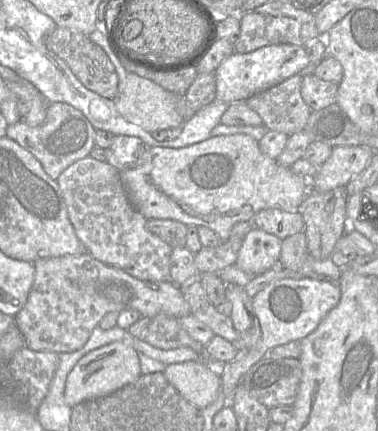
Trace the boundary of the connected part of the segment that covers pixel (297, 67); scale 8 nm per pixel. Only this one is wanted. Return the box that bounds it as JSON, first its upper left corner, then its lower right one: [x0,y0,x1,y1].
[214,44,310,103]

